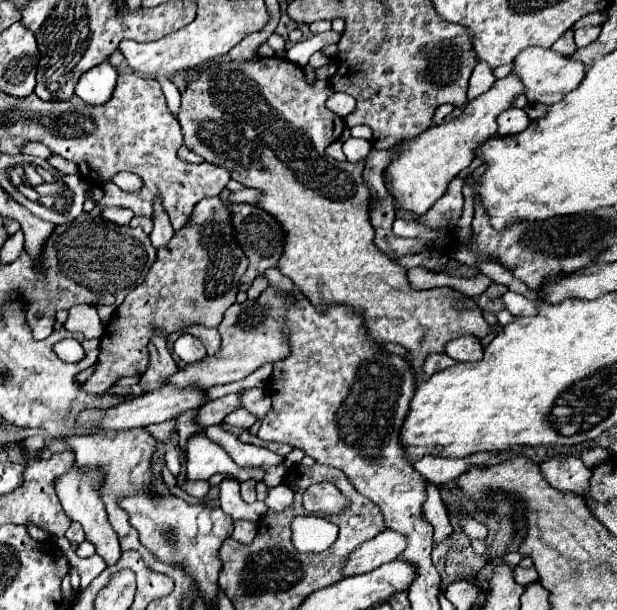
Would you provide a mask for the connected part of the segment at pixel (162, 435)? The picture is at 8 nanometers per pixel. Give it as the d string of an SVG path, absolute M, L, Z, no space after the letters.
M171 419L169 422L163 422L163 424L151 424L147 426L147 430L151 436L155 436L155 440L165 442L169 438L169 434L175 430L175 420Z

